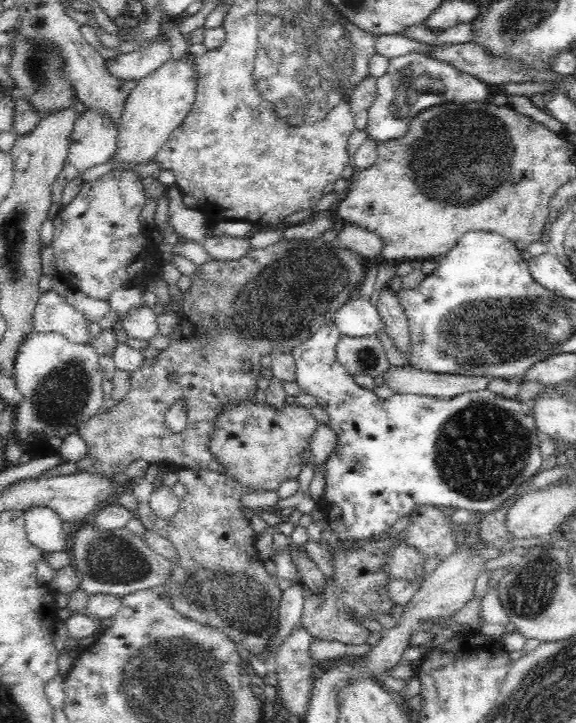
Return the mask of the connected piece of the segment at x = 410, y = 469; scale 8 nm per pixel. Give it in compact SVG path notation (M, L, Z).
M334 323L328 324L318 330L306 343L298 345L290 353L294 357L296 365L296 382L300 392L310 394L318 399L318 404L326 410L329 422L328 426L336 432L337 442L334 449L328 456L328 460L324 462L325 466L322 470L324 476L324 508L326 512L332 514L324 514L324 518L328 518L327 524L330 524L332 530L332 538L338 540L360 540L382 534L390 528L396 520L402 516L409 516L420 506L446 506L446 508L464 508L475 515L481 515L500 507L502 503L509 498L516 497L521 493L521 484L526 482L530 476L535 476L542 470L543 458L539 451L539 441L537 437L537 427L535 426L535 418L533 415L533 407L527 403L521 403L516 398L507 399L503 396L488 390L479 390L476 392L458 393L453 397L433 397L420 396L418 393L398 393L387 399L377 397L372 390L360 387L354 382L348 371L338 362L336 347L341 337L341 330Z

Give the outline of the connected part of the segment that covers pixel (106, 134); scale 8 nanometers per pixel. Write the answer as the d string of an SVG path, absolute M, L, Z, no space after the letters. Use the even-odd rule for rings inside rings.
M84 111L73 124L67 160L82 174L88 167L110 161L116 150L118 128L95 111Z

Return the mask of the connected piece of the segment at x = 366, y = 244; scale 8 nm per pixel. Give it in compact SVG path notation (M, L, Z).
M346 224L335 240L343 248L350 248L360 258L379 257L382 253L383 243L380 236L360 226Z

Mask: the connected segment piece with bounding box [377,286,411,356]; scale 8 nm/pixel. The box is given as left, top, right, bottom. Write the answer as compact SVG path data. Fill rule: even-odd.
M388 286L384 287L378 296L377 309L384 322L386 334L392 339L393 344L406 356L410 356L409 318L401 301Z

